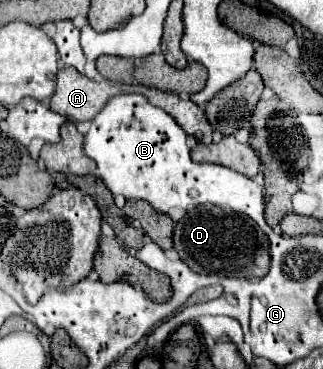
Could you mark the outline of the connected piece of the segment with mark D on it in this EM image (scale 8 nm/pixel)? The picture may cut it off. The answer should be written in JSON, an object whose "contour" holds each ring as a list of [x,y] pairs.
{"contour":[[[196,207],[174,225],[174,249],[196,273],[228,277],[262,277],[270,267],[268,239],[250,217],[226,215],[216,207]]]}

